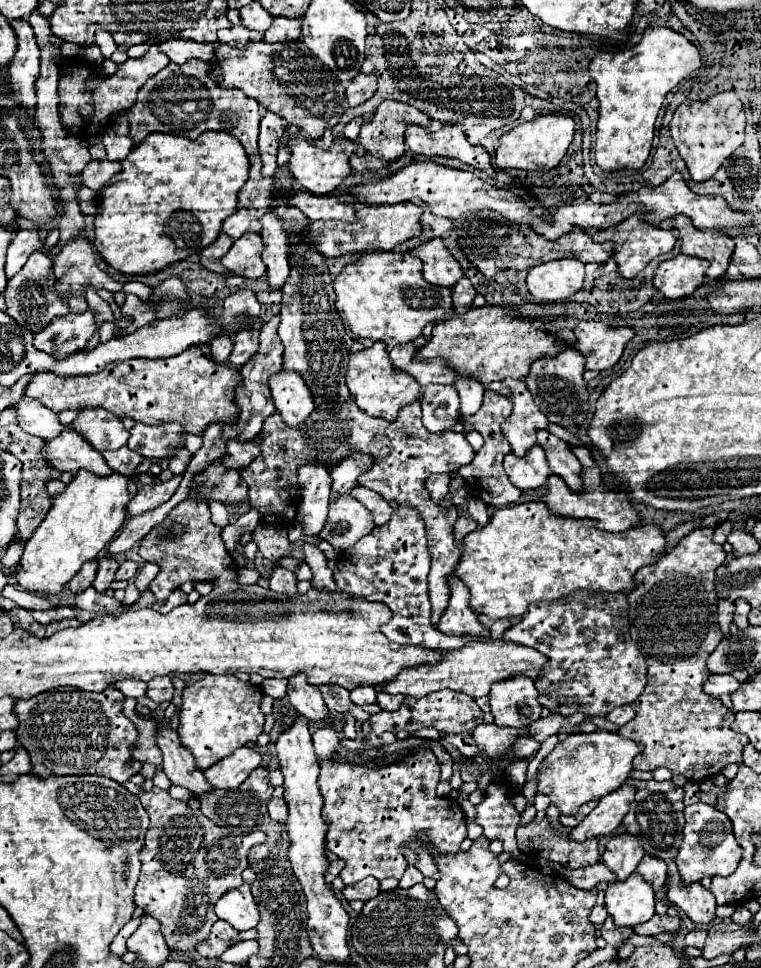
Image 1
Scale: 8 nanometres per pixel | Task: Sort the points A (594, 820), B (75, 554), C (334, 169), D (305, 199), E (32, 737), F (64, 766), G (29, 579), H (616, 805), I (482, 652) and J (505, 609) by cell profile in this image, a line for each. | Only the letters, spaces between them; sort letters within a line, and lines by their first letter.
A H
B G
C
D
E F
I
J

